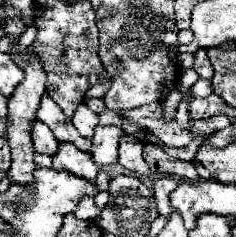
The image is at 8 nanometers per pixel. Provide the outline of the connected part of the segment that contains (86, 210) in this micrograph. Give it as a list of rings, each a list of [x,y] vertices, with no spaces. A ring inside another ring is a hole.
[[[82,196],[74,214],[80,218],[80,220],[94,220],[98,216],[96,212],[96,206],[94,206],[94,200],[90,196]]]

